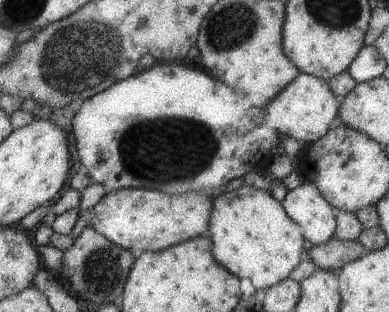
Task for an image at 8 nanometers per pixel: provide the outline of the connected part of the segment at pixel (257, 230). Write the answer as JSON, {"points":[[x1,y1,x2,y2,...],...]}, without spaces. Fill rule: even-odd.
{"points":[[246,183,213,199,208,235,212,240,212,253,216,261,236,277,250,279,256,290,268,289,288,278,294,267,304,258,306,250,303,229,288,217,281,201,276,200,270,191]]}

